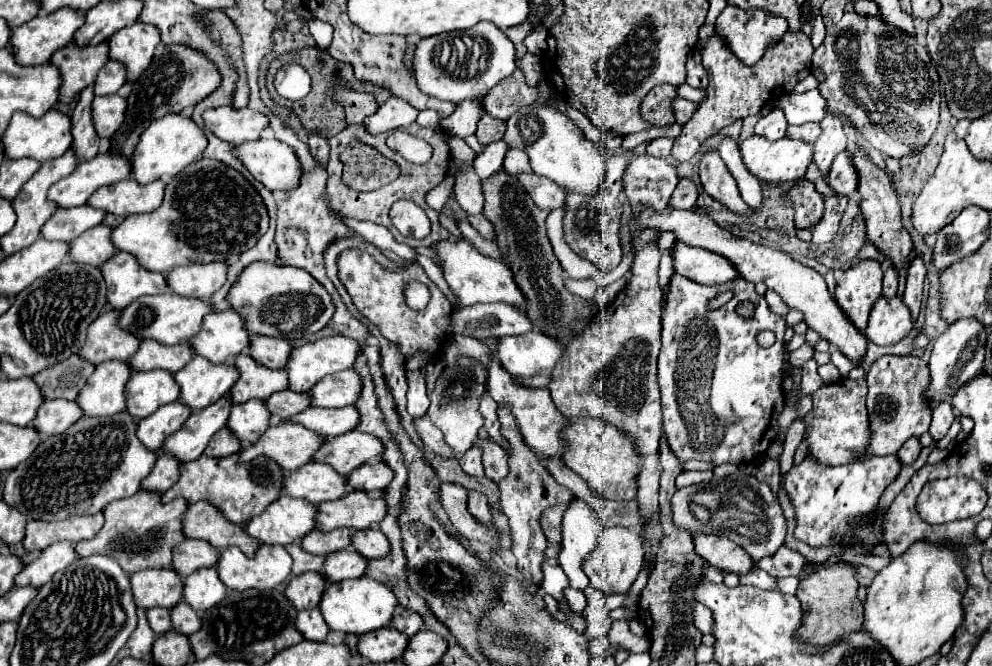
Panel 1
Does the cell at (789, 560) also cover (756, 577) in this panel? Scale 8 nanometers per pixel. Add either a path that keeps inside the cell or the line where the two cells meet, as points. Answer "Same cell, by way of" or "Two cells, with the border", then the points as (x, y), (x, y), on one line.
Two cells, with the border (756, 563), (763, 571), (766, 571), (769, 575), (771, 575), (771, 577), (775, 577), (777, 579)

